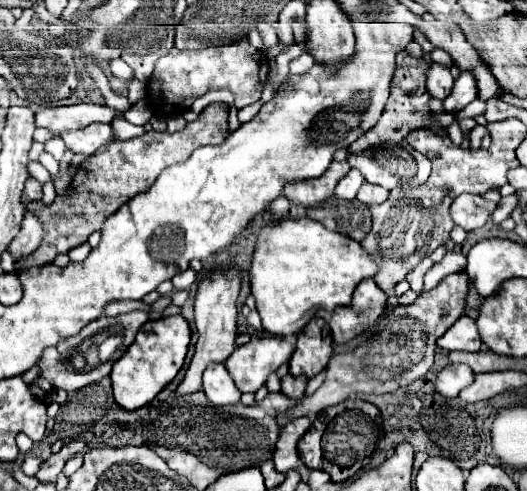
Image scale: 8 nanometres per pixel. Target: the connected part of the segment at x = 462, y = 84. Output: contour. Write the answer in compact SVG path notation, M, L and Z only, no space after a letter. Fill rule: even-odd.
M462 71L460 77L454 83L452 93L442 101L444 111L446 113L458 113L462 111L470 101L474 101L478 95L476 91L476 79L472 75L472 71Z

